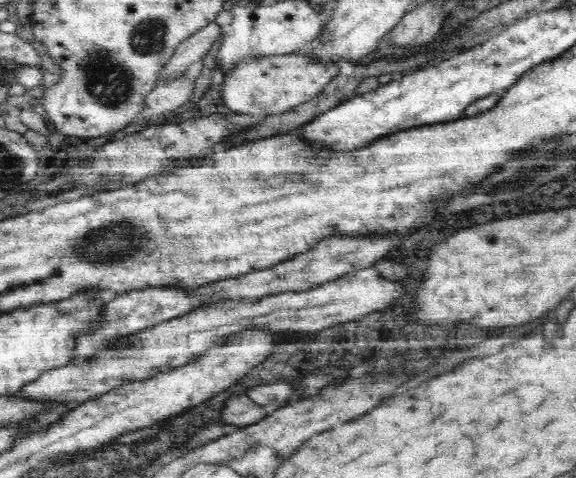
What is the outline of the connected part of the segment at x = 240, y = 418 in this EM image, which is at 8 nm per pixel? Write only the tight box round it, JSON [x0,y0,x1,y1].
[220,395,271,428]

